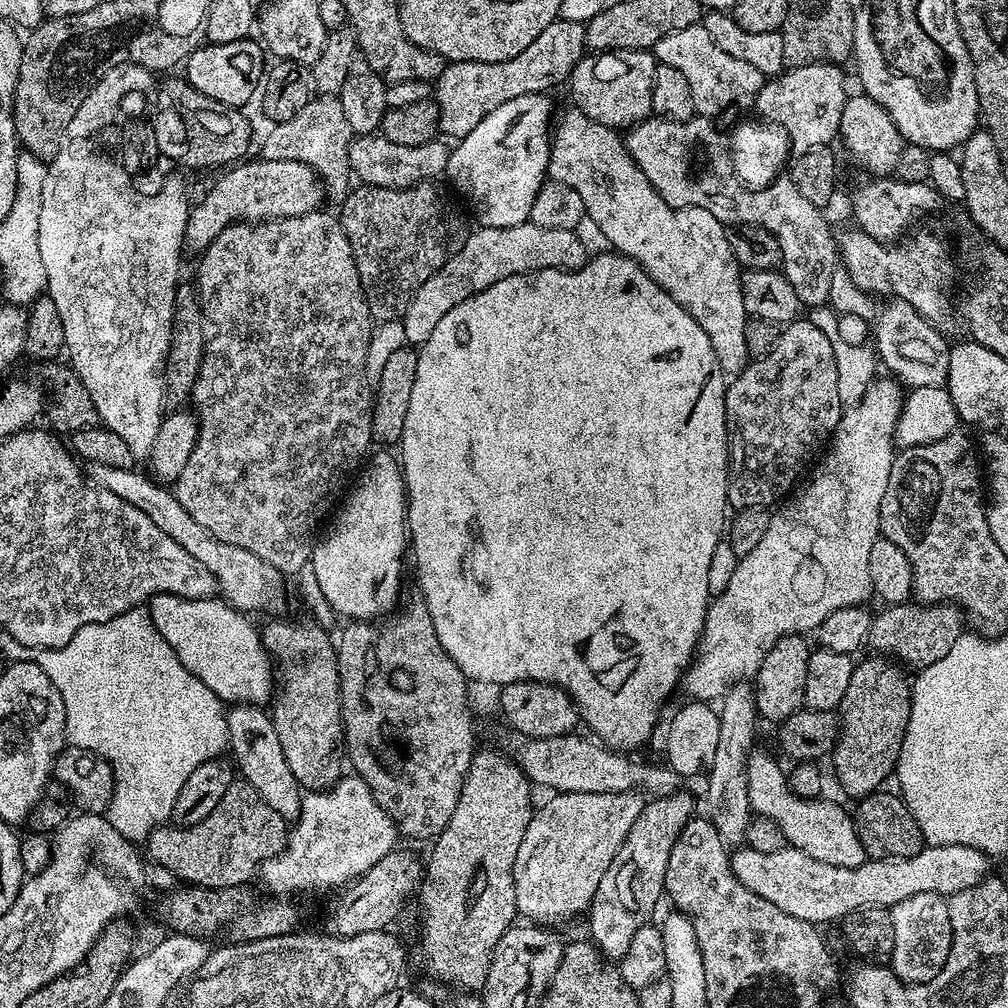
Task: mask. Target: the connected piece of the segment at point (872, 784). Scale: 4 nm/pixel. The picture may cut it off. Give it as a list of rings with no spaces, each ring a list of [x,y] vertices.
[[[872,654],[869,657],[852,669],[846,698],[842,698],[838,709],[842,725],[840,738],[830,753],[841,790],[855,798],[872,795],[887,776],[889,779],[895,773],[912,705],[912,685],[909,677],[904,677],[905,669],[883,655]]]

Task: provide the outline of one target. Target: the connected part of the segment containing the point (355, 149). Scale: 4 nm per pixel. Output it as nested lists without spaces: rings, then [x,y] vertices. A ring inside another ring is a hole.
[[[383,134],[356,136],[348,147],[348,166],[353,177],[361,185],[373,184],[379,188],[412,188],[416,184],[435,181],[435,176],[443,177],[448,170],[449,145],[437,138],[422,146],[402,146],[390,142]]]

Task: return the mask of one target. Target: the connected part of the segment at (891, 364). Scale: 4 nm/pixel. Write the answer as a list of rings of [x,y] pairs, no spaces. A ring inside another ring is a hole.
[[[892,298],[885,304],[888,305],[879,309],[878,323],[874,328],[874,352],[879,363],[883,367],[885,364],[893,372],[889,373],[903,381],[909,389],[924,386],[945,387],[950,366],[950,344],[949,341],[944,341],[947,340],[945,333],[939,332],[926,317],[914,310],[914,306],[904,300]]]

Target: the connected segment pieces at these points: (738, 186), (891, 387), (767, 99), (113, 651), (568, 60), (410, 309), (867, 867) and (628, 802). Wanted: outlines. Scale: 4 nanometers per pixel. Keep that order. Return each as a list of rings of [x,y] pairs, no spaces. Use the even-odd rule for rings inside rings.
[[[649,118],[640,121],[639,124],[627,129],[626,143],[629,154],[634,158],[634,162],[642,170],[642,174],[646,174],[648,181],[654,186],[654,190],[665,200],[671,208],[701,208],[702,210],[710,210],[710,214],[714,214],[714,218],[718,218],[722,222],[739,222],[741,224],[757,224],[766,230],[770,230],[770,234],[774,234],[774,238],[778,238],[778,246],[782,246],[782,258],[784,259],[782,271],[784,277],[790,282],[790,286],[794,286],[794,294],[798,294],[801,305],[805,309],[811,310],[820,305],[827,305],[830,301],[830,286],[832,285],[832,276],[838,271],[838,240],[832,236],[832,228],[828,225],[828,220],[824,217],[825,213],[818,206],[814,206],[814,202],[809,202],[802,194],[798,194],[798,186],[794,186],[791,175],[781,174],[764,188],[753,190],[751,187],[745,186],[741,181],[737,180],[736,173],[732,171],[732,154],[730,151],[730,140],[727,135],[723,136],[718,129],[715,128],[713,121],[708,118],[693,118],[691,120],[683,120],[682,122],[674,122],[673,120],[661,120],[659,118]]]
[[[874,379],[863,398],[841,415],[823,453],[824,461],[811,469],[812,477],[811,472],[807,477],[808,485],[804,489],[801,487],[783,505],[785,508],[781,512],[771,513],[762,542],[758,542],[750,554],[737,559],[736,569],[726,590],[722,590],[722,594],[709,603],[696,655],[682,677],[682,692],[684,688],[688,698],[696,702],[716,702],[737,684],[755,677],[770,647],[768,604],[776,612],[788,612],[792,608],[792,600],[812,600],[816,614],[823,614],[834,608],[863,605],[864,599],[873,595],[870,546],[874,546],[881,535],[880,507],[892,469],[896,424],[900,421],[906,395],[905,389],[895,379],[887,379]],[[768,568],[785,568],[785,572],[781,576],[768,576]]]
[[[821,62],[789,67],[783,74],[765,82],[756,95],[755,111],[760,111],[767,123],[776,125],[787,135],[791,151],[796,156],[831,145],[831,140],[837,139],[846,91],[844,76],[834,65]]]
[[[143,607],[126,610],[122,614],[118,614],[118,618],[110,618],[106,622],[82,626],[82,630],[78,630],[78,634],[74,634],[74,638],[70,638],[70,642],[66,642],[66,646],[37,651],[34,662],[44,671],[46,678],[50,678],[50,682],[54,682],[58,694],[62,694],[62,706],[66,706],[67,743],[71,747],[85,748],[98,754],[102,759],[108,761],[108,765],[114,770],[116,785],[112,800],[108,803],[106,815],[119,834],[130,842],[147,841],[148,836],[157,826],[167,825],[172,820],[175,799],[178,798],[178,792],[182,789],[186,778],[190,777],[190,774],[202,763],[217,759],[223,753],[220,751],[223,748],[225,751],[229,747],[225,701],[218,699],[197,676],[190,674],[190,670],[186,670],[186,666],[182,666],[182,662],[176,651],[170,646],[170,642],[166,642],[166,638],[162,638],[162,634],[158,634],[152,621],[151,611],[145,610]]]
[[[557,19],[522,54],[506,62],[474,62],[458,60],[444,65],[444,71],[434,81],[434,102],[440,108],[439,131],[445,137],[459,138],[470,134],[486,114],[514,98],[522,98],[535,92],[547,93],[548,88],[571,77],[574,66],[586,55],[585,25],[573,20]]]
[[[531,222],[505,228],[481,228],[469,231],[466,242],[458,254],[454,254],[437,270],[414,294],[414,298],[404,309],[402,323],[406,330],[408,344],[419,346],[434,334],[434,326],[442,322],[442,317],[454,310],[458,302],[466,302],[474,294],[494,286],[502,278],[514,274],[526,274],[534,270],[562,270],[573,272],[588,263],[590,252],[580,241],[581,233],[576,230],[546,230]]]
[[[740,846],[731,853],[732,872],[754,894],[766,898],[766,902],[774,902],[778,910],[786,910],[794,918],[802,918],[817,926],[825,926],[830,920],[843,921],[854,910],[859,908],[891,909],[906,898],[914,898],[914,894],[938,894],[945,898],[958,894],[962,890],[977,888],[981,882],[989,879],[988,864],[990,857],[984,852],[974,850],[970,846],[925,846],[916,856],[897,856],[887,860],[865,859],[862,866],[843,868],[830,866],[826,862],[818,862],[818,858],[810,858],[802,850],[794,847],[778,850],[778,854],[762,854],[762,850],[754,850]]]
[[[639,791],[635,792],[607,792],[606,794],[596,794],[594,792],[562,792],[559,794],[549,795],[549,800],[544,805],[537,807],[532,813],[532,821],[526,826],[526,834],[522,834],[522,846],[518,846],[518,858],[514,858],[514,898],[516,899],[516,910],[521,917],[525,916],[525,921],[535,922],[540,926],[555,925],[555,920],[564,920],[567,916],[576,916],[585,911],[596,899],[596,893],[600,890],[602,874],[610,870],[610,862],[614,862],[614,854],[622,846],[626,834],[630,834],[630,826],[638,818],[638,814],[645,806],[646,800]]]

